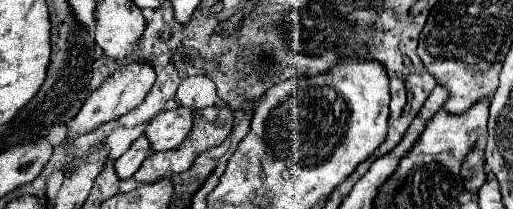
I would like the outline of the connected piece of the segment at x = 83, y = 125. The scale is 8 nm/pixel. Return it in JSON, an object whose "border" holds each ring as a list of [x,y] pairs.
{"border":[[[131,63],[123,71],[117,71],[97,91],[93,91],[87,97],[87,101],[81,107],[81,111],[77,113],[77,117],[71,123],[67,123],[67,139],[85,135],[85,133],[93,131],[95,127],[101,127],[113,119],[119,119],[127,111],[135,109],[143,101],[143,97],[149,93],[153,83],[155,83],[155,71],[151,71],[149,63]]]}

